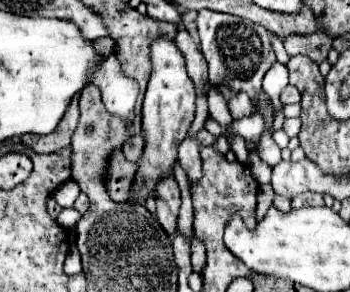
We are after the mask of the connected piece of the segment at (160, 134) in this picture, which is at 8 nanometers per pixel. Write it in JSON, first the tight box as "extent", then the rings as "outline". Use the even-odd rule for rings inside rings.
{"extent":[130,37,194,203],"outline":[[[158,37],[150,45],[152,75],[148,81],[144,105],[142,105],[142,133],[144,133],[144,157],[138,161],[140,169],[134,179],[134,191],[130,201],[144,203],[148,195],[154,195],[154,183],[166,175],[178,161],[178,143],[186,137],[186,131],[194,119],[194,83],[186,71],[186,59],[174,39]]]}

